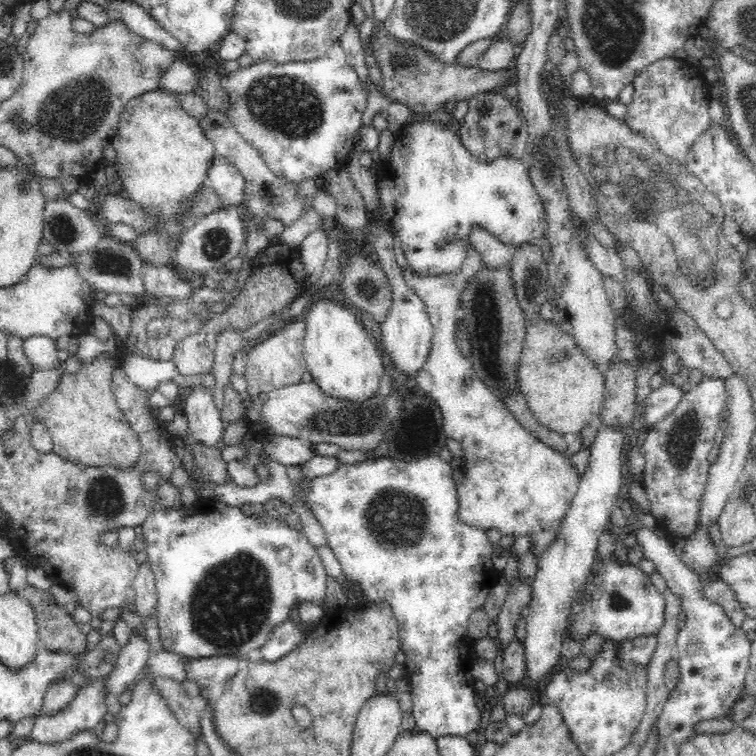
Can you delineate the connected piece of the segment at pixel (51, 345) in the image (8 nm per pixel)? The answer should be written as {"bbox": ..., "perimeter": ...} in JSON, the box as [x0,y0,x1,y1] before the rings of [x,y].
{"bbox":[23,336,84,374],"perimeter":[[[30,336],[23,340],[23,351],[26,353],[28,360],[32,363],[34,371],[56,369],[62,371],[62,374],[72,374],[78,372],[84,362],[79,358],[75,360],[61,361],[56,356],[57,349],[55,339],[47,336]]]}

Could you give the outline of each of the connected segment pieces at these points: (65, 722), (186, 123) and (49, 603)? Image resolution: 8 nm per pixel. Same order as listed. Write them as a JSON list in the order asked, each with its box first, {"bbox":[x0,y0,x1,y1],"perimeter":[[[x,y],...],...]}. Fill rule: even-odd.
[{"bbox":[30,678,108,744],"perimeter":[[[90,678],[84,686],[78,686],[79,692],[64,710],[58,710],[58,714],[52,714],[52,716],[41,715],[38,717],[31,728],[30,740],[50,744],[51,742],[65,741],[71,734],[81,730],[93,730],[98,722],[103,720],[104,714],[108,712],[108,706],[106,705],[108,693],[106,693],[105,680]]]},{"bbox":[110,89,215,267],"perimeter":[[[156,89],[145,92],[132,99],[124,108],[119,118],[115,135],[110,138],[117,152],[117,174],[120,174],[122,192],[132,202],[139,204],[147,213],[151,227],[144,227],[137,232],[134,240],[141,264],[152,267],[174,267],[176,252],[184,232],[192,226],[192,200],[206,183],[208,172],[215,156],[215,146],[204,134],[199,119],[190,116],[178,102],[175,93],[170,90]]]},{"bbox":[23,584,86,653],"perimeter":[[[28,584],[23,595],[34,608],[37,618],[38,649],[49,649],[57,653],[86,650],[86,634],[64,607],[56,603],[50,591]]]}]

